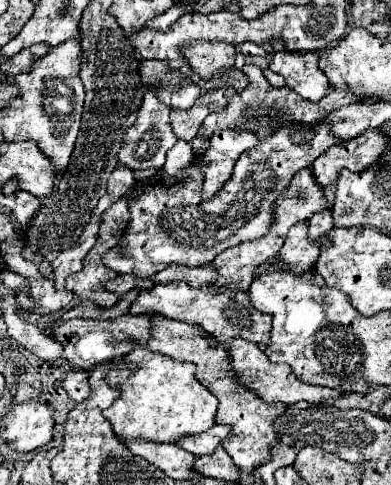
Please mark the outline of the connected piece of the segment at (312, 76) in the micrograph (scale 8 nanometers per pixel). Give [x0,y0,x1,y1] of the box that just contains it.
[270,41,330,103]

